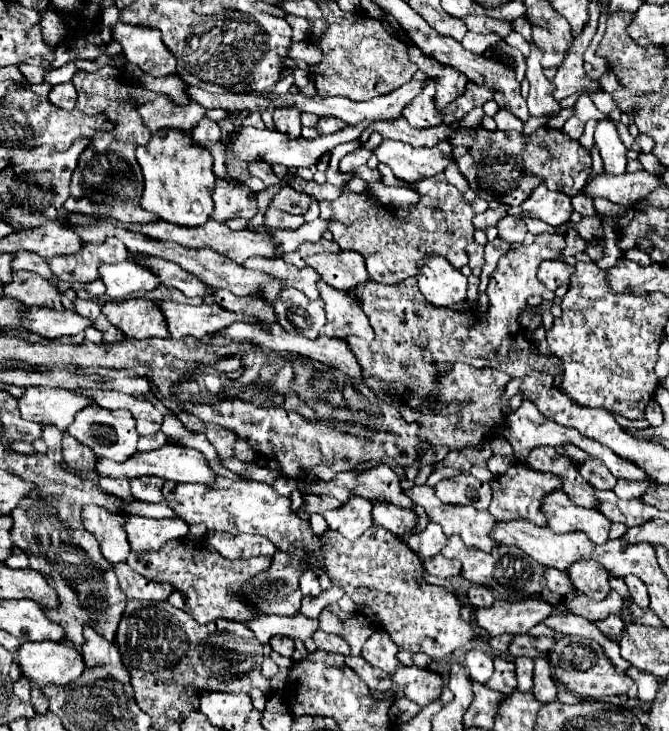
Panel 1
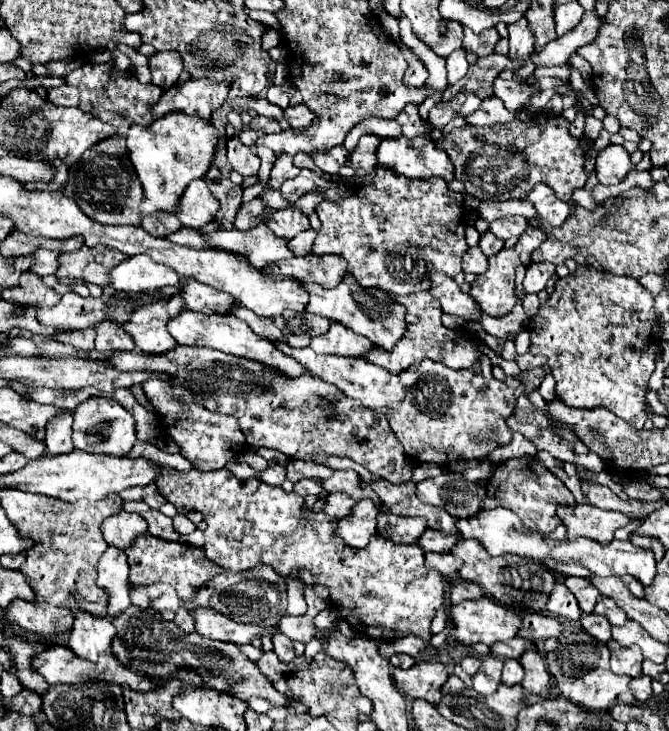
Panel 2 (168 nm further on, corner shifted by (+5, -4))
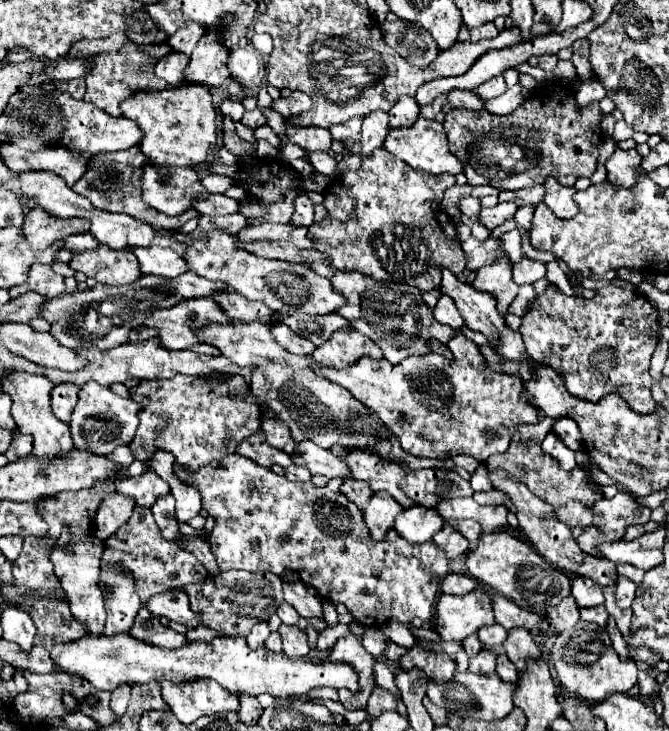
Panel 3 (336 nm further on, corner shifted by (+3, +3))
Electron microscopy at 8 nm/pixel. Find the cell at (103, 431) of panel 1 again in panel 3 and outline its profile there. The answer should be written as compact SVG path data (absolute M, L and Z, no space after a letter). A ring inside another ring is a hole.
M96 382L84 384L80 388L78 404L72 410L72 418L70 418L74 448L86 450L86 452L96 452L98 456L104 456L104 454L110 454L116 446L130 444L134 438L134 432L138 428L140 410L142 410L142 406L138 402L134 402L132 398L120 398L110 388L100 386Z

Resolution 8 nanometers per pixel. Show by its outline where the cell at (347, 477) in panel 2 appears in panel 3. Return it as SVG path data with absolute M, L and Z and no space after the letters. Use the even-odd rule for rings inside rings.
M310 440L298 442L290 458L294 464L306 466L312 474L322 474L326 478L348 478L350 476L346 464L340 458L336 458L330 450L318 448Z

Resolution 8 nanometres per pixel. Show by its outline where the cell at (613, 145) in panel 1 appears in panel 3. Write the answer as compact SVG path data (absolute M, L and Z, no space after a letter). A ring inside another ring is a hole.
M616 148L616 152L606 162L608 182L622 188L632 188L636 184L640 164L642 164L642 156L636 150Z

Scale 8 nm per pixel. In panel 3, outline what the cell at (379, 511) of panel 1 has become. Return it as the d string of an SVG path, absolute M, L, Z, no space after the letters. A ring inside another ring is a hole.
M412 506L396 518L394 530L412 544L432 540L432 536L444 526L444 518L434 508Z

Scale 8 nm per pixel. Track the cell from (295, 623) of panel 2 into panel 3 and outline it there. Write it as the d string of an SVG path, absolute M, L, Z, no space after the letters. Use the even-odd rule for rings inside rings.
M282 602L280 606L278 606L278 612L276 612L278 616L280 616L280 620L284 622L284 624L290 624L290 626L294 626L296 622L298 622L298 612L290 606L290 604L286 604L286 602Z

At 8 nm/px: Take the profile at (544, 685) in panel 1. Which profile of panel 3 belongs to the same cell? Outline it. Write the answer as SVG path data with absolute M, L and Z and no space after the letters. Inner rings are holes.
M512 628L512 632L508 632L508 640L504 640L504 650L520 672L526 670L528 658L540 656L540 648L536 646L532 634L526 628Z

